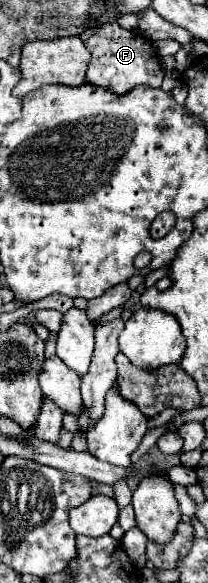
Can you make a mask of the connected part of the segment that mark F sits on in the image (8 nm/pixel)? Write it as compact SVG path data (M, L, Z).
M105 23L99 27L87 41L87 49L91 53L91 63L87 69L87 81L97 87L105 87L117 95L131 91L131 87L147 83L151 87L161 87L163 69L159 63L159 55L149 39L143 39L139 31L127 31L117 23Z

